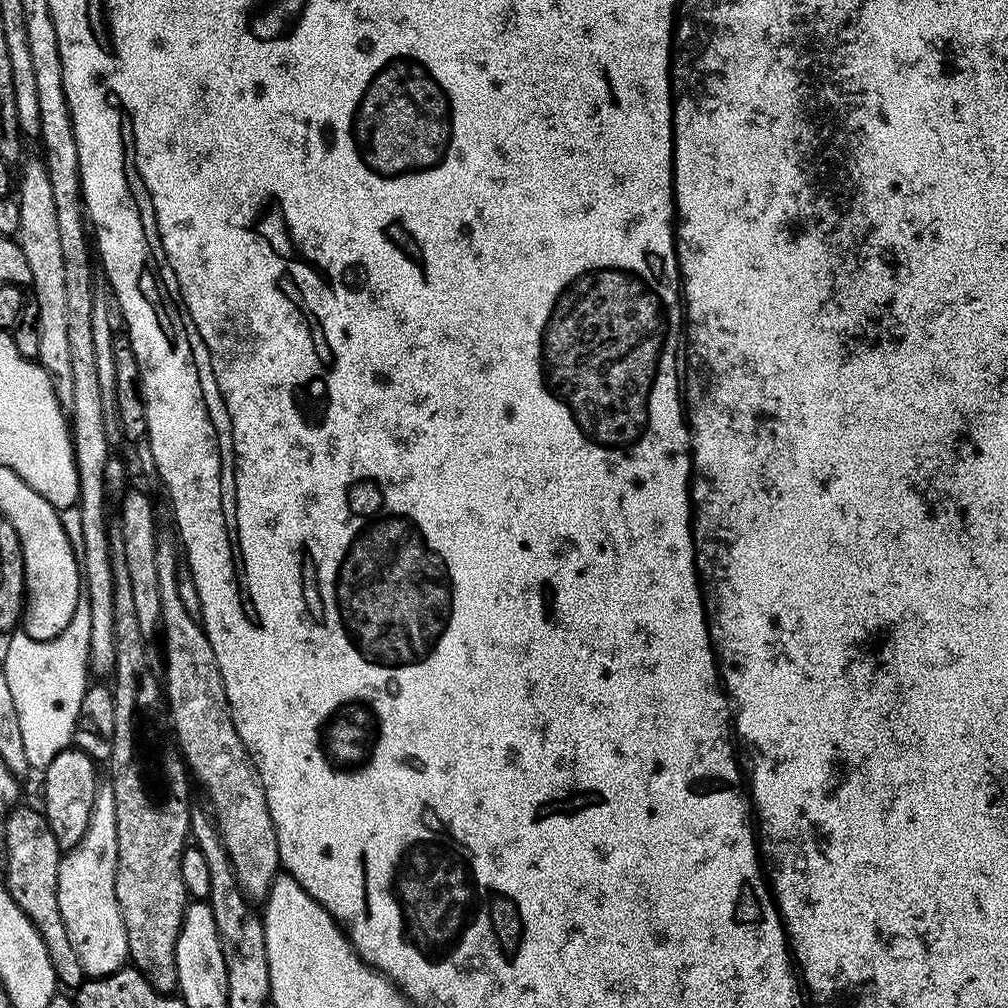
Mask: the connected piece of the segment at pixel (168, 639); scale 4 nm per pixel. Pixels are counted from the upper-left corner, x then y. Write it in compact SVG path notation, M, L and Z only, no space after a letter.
M162 542L158 546L158 582L162 590L162 636L164 632L165 668L164 672L162 668L162 680L166 685L166 708L170 713L170 720L172 716L172 728L176 731L174 744L184 758L191 779L195 783L197 780L208 791L208 800L212 803L210 812L228 851L228 857L236 872L240 888L249 900L260 902L267 897L272 883L276 881L282 868L276 841L276 827L272 824L266 794L262 790L260 779L256 777L252 759L248 756L248 751L244 749L242 738L238 738L238 730L234 730L222 674L218 670L218 658L214 658L214 650L206 638L203 627L198 623L197 617L191 616L186 606L182 606L182 597L178 594L176 585L178 548L175 543L173 544Z

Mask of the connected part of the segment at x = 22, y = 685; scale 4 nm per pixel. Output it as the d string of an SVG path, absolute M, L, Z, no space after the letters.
M81 594L70 626L54 639L35 640L23 634L12 634L7 640L8 649L4 652L2 667L6 670L6 682L10 682L14 707L18 710L28 767L43 770L54 762L60 751L73 743L78 710L82 706L84 691L90 686L90 602L87 595Z

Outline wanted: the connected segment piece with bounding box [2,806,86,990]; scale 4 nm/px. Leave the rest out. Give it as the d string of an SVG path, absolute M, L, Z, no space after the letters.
M17 806L8 813L2 822L4 828L4 846L8 857L4 860L3 887L7 888L10 898L30 918L30 922L38 930L42 942L46 946L46 954L50 954L50 966L54 966L54 974L61 985L68 990L75 990L84 985L86 974L82 970L82 962L78 962L78 954L74 954L74 942L70 942L70 934L66 934L66 922L62 922L62 910L58 910L58 866L62 849L58 846L58 838L54 838L54 830L50 830L50 822L39 807L23 808Z

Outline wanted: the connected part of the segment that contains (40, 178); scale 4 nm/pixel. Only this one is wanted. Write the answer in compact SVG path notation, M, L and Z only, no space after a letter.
M36 158L18 176L18 199L22 215L14 237L20 244L23 256L31 269L30 292L38 302L38 362L52 379L61 405L71 406L74 402L74 373L70 366L70 341L66 319L66 277L62 245L58 239L58 218L54 211L54 193L50 191L50 178L44 168L43 159Z

